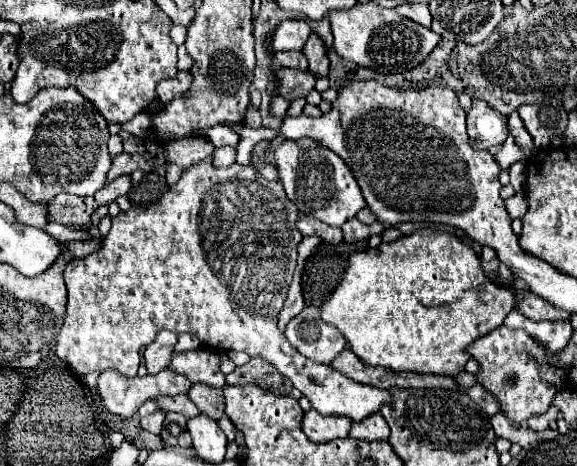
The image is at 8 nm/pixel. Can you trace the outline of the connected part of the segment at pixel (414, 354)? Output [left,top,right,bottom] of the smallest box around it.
[321,229,515,375]

